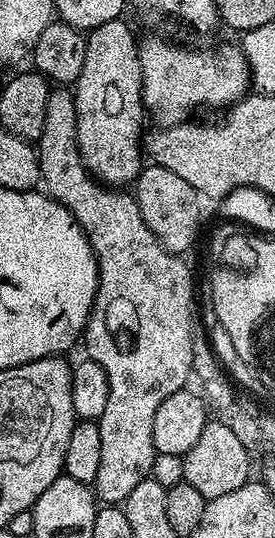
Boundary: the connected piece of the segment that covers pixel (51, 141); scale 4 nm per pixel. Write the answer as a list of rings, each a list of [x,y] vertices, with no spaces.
[[[53,91],[50,92],[47,99],[47,119],[43,122],[43,135],[37,149],[37,158],[39,158],[39,167],[41,168],[41,181],[49,196],[53,197],[63,207],[67,207],[67,211],[71,211],[71,215],[79,223],[79,227],[87,235],[87,239],[91,243],[93,253],[97,256],[97,294],[93,300],[93,309],[89,313],[89,318],[85,324],[85,332],[83,334],[83,345],[85,341],[85,349],[88,360],[99,363],[99,367],[103,367],[103,371],[107,375],[107,407],[103,407],[103,415],[97,421],[99,427],[99,444],[102,449],[99,450],[99,475],[91,483],[95,490],[96,496],[105,503],[124,503],[127,495],[131,495],[131,490],[138,483],[143,483],[143,479],[150,476],[153,471],[153,460],[157,458],[158,451],[153,442],[151,435],[151,426],[155,423],[155,411],[159,411],[160,404],[163,399],[167,399],[167,395],[175,395],[179,390],[186,388],[191,381],[192,367],[192,331],[195,328],[193,322],[193,273],[189,270],[189,265],[184,260],[184,256],[168,253],[159,243],[159,239],[155,239],[155,235],[151,235],[151,231],[147,227],[147,223],[143,223],[143,215],[139,215],[139,203],[136,196],[132,192],[122,191],[117,187],[110,187],[97,180],[85,166],[85,160],[81,157],[81,152],[77,146],[77,108],[73,102],[73,94],[69,91]]]

